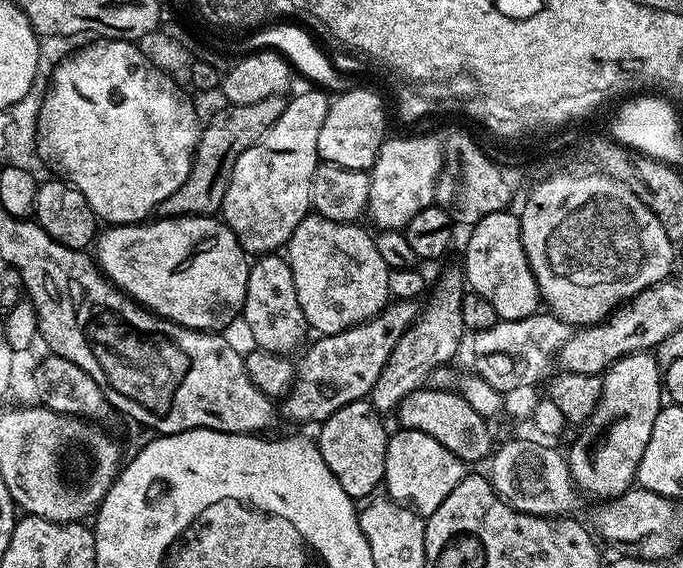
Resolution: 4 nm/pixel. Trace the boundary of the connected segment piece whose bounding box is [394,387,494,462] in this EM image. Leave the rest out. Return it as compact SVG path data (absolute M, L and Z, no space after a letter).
M428 387L419 388L418 390L414 390L410 394L406 394L406 398L402 398L402 402L400 403L399 408L396 409L394 413L395 419L400 419L400 422L398 422L400 428L409 428L410 430L422 430L422 434L430 434L430 438L438 438L438 442L442 442L446 446L446 450L450 450L453 454L455 454L459 460L465 461L465 462L471 462L471 460L480 460L489 455L493 451L494 443L492 444L492 432L490 429L488 429L488 426L490 426L489 421L487 419L484 419L483 416L480 416L478 414L478 411L474 410L472 406L470 406L470 403L466 402L464 397L460 396L459 391L450 391L447 392L446 390L436 390L436 389L430 389Z

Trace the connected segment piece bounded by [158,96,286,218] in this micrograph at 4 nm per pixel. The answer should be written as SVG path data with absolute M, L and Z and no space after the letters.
M284 96L262 98L262 102L250 102L250 106L228 104L221 112L212 116L212 121L203 125L200 141L196 147L196 157L192 163L186 182L170 198L163 200L158 212L161 217L169 216L216 216L223 209L226 190L234 174L234 166L250 146L263 138L270 126L282 118L286 103Z

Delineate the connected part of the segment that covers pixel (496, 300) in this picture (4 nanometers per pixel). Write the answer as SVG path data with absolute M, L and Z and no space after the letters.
M505 210L487 214L476 224L471 225L468 245L464 248L462 271L467 287L482 294L490 306L494 306L501 320L517 320L533 316L541 307L542 301L538 282L530 270L526 250L522 246L520 217L515 211Z

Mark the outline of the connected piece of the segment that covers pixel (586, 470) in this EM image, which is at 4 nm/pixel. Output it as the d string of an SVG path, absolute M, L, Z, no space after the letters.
M651 351L634 352L618 358L609 368L604 369L600 382L600 397L592 415L584 421L576 441L566 448L568 469L572 483L581 493L593 496L593 501L614 500L636 484L638 462L646 454L646 442L650 442L650 430L662 407L662 369Z

